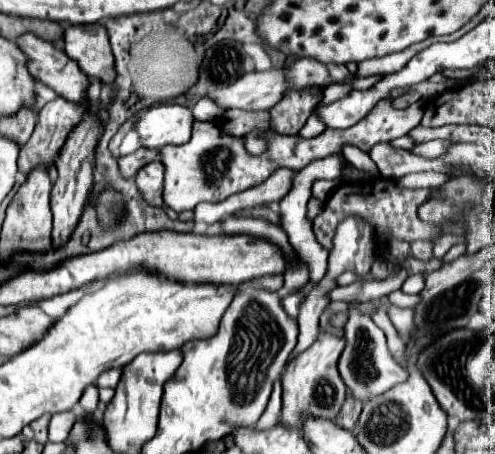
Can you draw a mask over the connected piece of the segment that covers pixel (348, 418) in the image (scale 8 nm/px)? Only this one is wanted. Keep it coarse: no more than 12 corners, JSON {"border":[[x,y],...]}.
{"border":[[346,396],[336,424],[352,432],[362,402]]}

